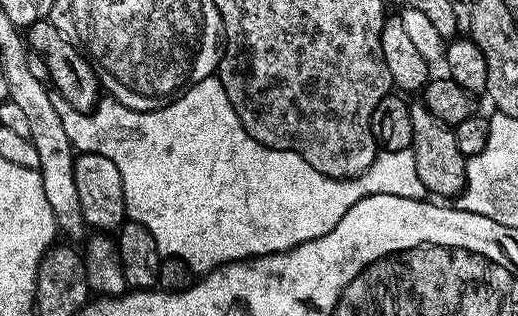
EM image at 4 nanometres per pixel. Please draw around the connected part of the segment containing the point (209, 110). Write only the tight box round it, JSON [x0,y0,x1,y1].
[59,76,427,269]

